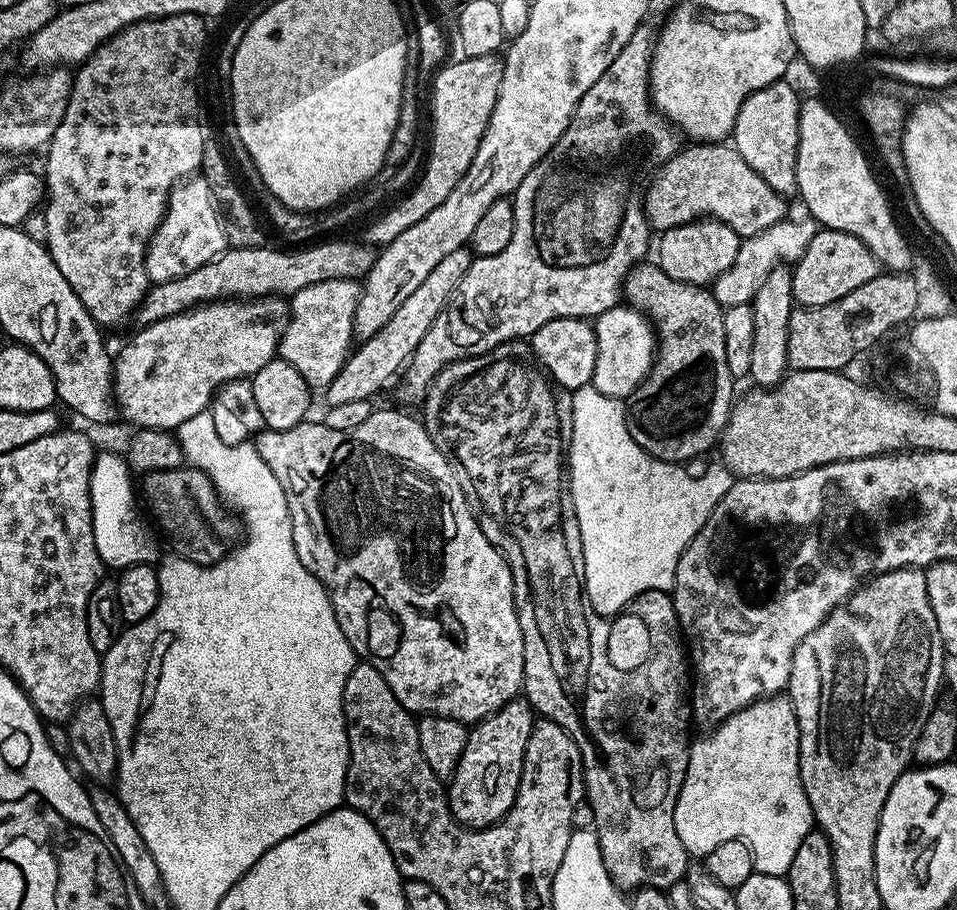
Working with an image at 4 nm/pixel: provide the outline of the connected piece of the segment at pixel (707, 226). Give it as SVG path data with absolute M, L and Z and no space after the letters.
M701 218L690 224L672 228L659 237L660 257L658 263L663 272L678 282L708 286L716 277L730 268L738 258L741 237L721 220Z

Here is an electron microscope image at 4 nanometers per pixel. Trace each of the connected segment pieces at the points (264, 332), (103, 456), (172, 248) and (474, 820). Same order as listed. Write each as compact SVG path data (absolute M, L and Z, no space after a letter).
M262 296L254 300L217 300L215 304L202 304L199 308L189 308L182 314L174 314L170 318L162 318L153 324L143 325L140 333L114 356L114 403L121 417L125 416L130 423L136 424L137 429L162 428L175 430L182 422L194 418L194 414L205 411L211 405L212 397L217 388L227 380L243 380L251 378L266 362L270 362L277 355L280 347L280 335L284 333L284 325L288 323L289 305L279 296Z
M103 451L97 455L96 462L92 465L92 481L90 482L94 540L98 546L101 565L108 567L109 564L110 567L116 568L115 570L123 570L135 564L152 564L157 559L157 533L150 527L138 503L138 492L137 489L136 492L132 489L132 479L134 479L133 473L123 455L115 456L112 452Z
M193 174L180 181L168 194L168 208L146 250L146 274L152 284L182 278L198 266L215 260L225 251L224 232L212 191L203 175Z
M517 698L471 725L462 758L447 785L448 807L461 824L472 830L489 827L512 809L520 789L526 742L532 733L534 713L527 699Z

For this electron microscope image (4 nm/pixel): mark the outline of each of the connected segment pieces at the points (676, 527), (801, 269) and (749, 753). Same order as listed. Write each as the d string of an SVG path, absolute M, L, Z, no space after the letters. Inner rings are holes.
M591 386L586 388L577 388L572 392L572 435L566 444L566 476L570 481L570 495L572 505L578 518L578 526L582 534L582 550L584 551L584 591L586 593L587 603L590 605L593 613L599 614L605 618L611 618L621 611L627 605L629 600L635 600L641 592L655 592L657 590L671 589L676 583L676 567L690 542L702 530L702 526L710 518L714 506L722 502L724 495L730 490L734 483L734 477L723 463L709 463L705 467L701 476L691 476L687 473L684 466L680 464L671 464L668 460L659 460L650 455L634 438L630 438L628 421L626 419L626 408L617 397L602 394L598 389ZM632 560L640 560L640 576L636 573L636 568L632 565Z
M821 227L814 234L814 238L808 241L804 247L804 253L795 261L792 268L792 299L799 307L813 308L814 306L826 306L830 302L838 302L838 298L846 298L850 290L858 290L870 278L881 275L882 265L876 261L874 254L858 238L854 238L845 232L839 232L833 228Z
M775 694L767 698L761 698L753 703L740 708L732 716L720 721L711 729L709 736L704 736L700 741L691 745L688 753L688 769L686 778L682 782L682 790L678 794L678 802L674 806L674 830L678 830L678 838L682 838L682 846L686 849L689 857L707 858L718 846L722 846L731 840L743 840L752 852L751 867L759 875L765 878L772 876L787 877L790 870L790 862L794 862L794 854L798 854L798 846L802 846L802 838L814 831L812 819L812 807L806 798L806 790L802 786L800 777L800 727L796 721L796 712L792 708L792 702L787 695Z

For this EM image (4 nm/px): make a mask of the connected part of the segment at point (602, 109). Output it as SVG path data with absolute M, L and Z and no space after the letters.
M648 22L642 23L638 26L638 30L634 30L630 42L626 42L626 46L622 46L618 58L614 58L614 62L610 62L610 66L606 66L606 74L602 74L602 78L598 78L598 82L594 82L594 86L590 86L590 90L586 90L586 94L582 94L582 102L578 102L578 106L570 118L570 126L566 126L562 138L558 138L558 142L554 142L552 149L536 163L534 170L530 170L530 174L526 174L526 178L522 178L522 182L516 187L516 191L511 197L514 206L514 235L509 240L503 241L497 247L500 249L493 256L477 255L472 261L470 270L466 270L466 274L462 274L462 282L458 282L458 286L448 300L448 305L442 310L442 314L438 314L438 318L434 318L434 326L430 326L430 330L426 330L426 338L422 338L422 342L418 342L418 350L414 350L411 363L407 365L406 373L408 372L408 377L404 380L404 396L406 399L417 400L417 402L423 401L432 380L445 367L458 360L484 356L487 352L494 351L500 344L530 338L539 328L546 326L546 322L554 322L558 318L578 318L579 320L595 318L621 303L624 279L627 278L628 273L637 264L647 257L644 255L648 252L650 229L648 219L644 213L642 188L636 185L640 180L640 171L643 168L649 168L649 170L659 168L661 164L665 164L678 151L678 145L676 145L677 133L674 131L673 125L669 124L652 107L652 97L648 87L648 72L652 69L654 28L651 28L650 24Z

